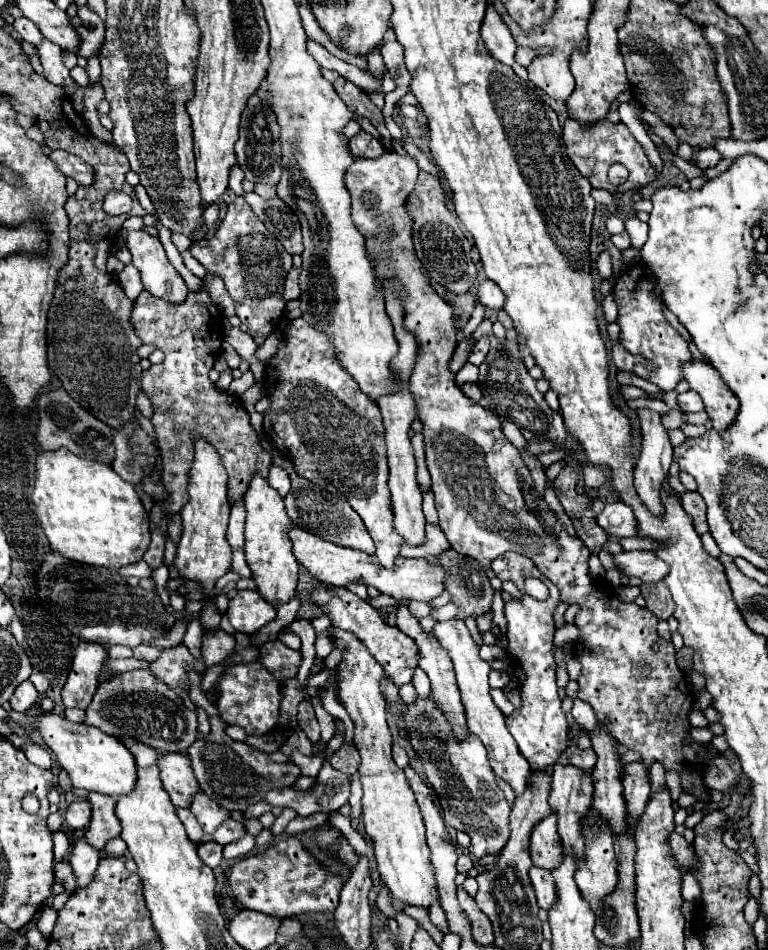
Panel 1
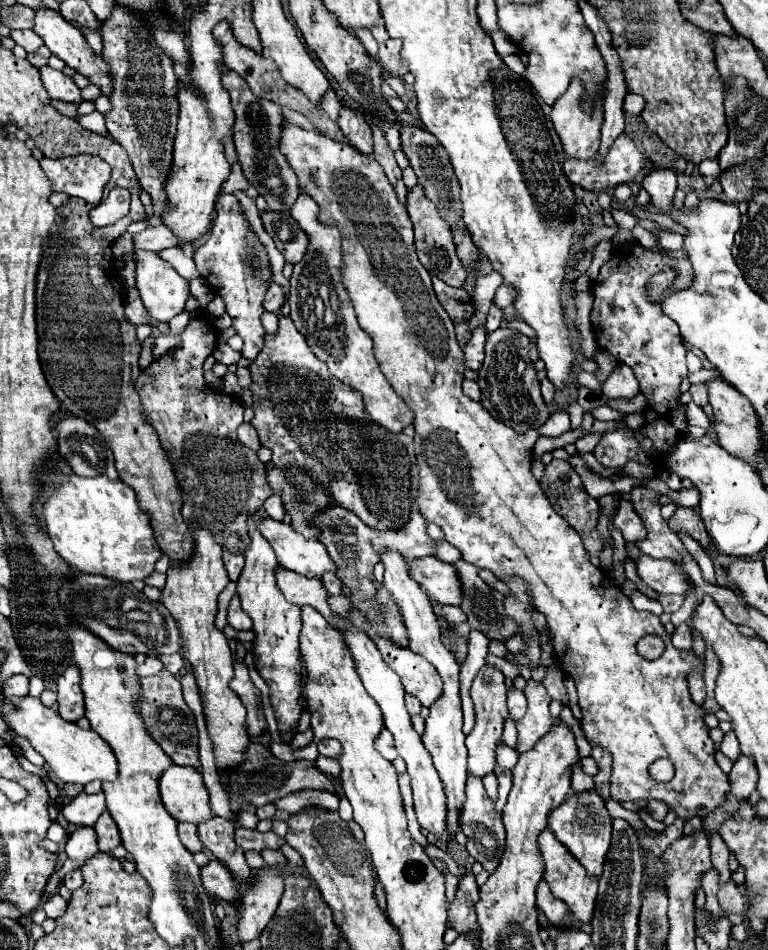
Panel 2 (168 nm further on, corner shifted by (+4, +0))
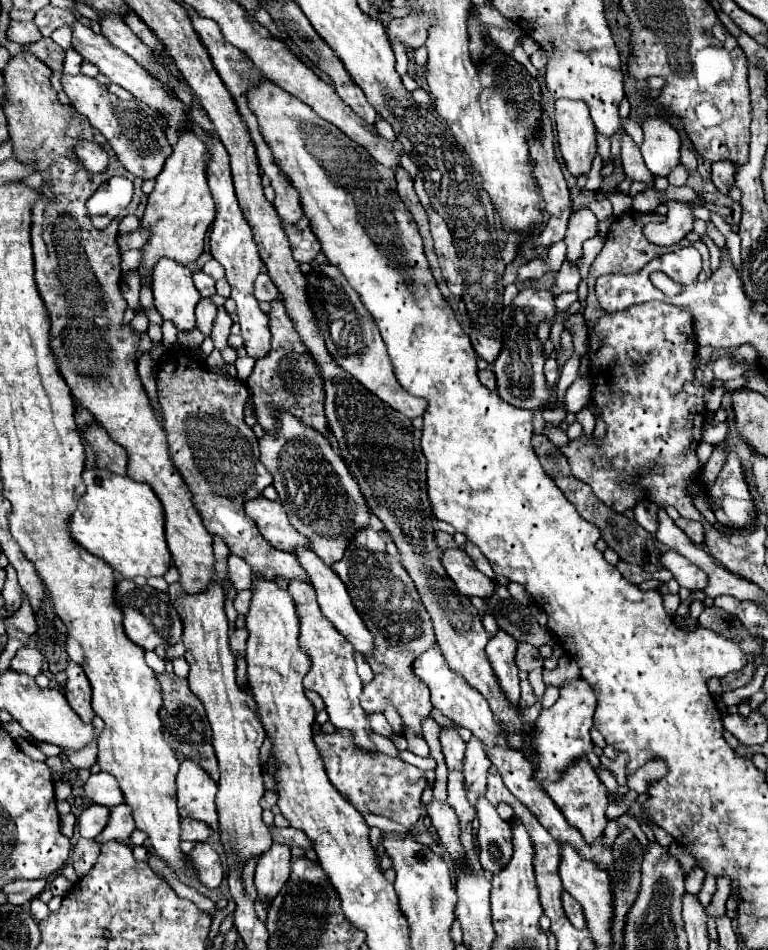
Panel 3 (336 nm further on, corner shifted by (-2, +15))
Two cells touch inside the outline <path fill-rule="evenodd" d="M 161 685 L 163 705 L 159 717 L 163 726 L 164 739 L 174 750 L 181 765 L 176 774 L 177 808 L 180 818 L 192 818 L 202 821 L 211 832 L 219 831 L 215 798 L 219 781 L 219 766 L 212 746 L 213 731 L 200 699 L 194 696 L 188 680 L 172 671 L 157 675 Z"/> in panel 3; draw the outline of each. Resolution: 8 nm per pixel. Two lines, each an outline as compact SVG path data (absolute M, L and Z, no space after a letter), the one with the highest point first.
M172 671L157 675L161 685L163 705L159 717L163 726L164 739L174 750L178 762L191 759L204 771L210 774L213 781L219 781L219 766L212 746L213 731L209 728L209 721L200 699L194 696L189 687L188 680L176 675Z
M191 759L181 762L176 774L177 808L180 818L202 821L211 832L219 831L215 798L218 787L210 774Z

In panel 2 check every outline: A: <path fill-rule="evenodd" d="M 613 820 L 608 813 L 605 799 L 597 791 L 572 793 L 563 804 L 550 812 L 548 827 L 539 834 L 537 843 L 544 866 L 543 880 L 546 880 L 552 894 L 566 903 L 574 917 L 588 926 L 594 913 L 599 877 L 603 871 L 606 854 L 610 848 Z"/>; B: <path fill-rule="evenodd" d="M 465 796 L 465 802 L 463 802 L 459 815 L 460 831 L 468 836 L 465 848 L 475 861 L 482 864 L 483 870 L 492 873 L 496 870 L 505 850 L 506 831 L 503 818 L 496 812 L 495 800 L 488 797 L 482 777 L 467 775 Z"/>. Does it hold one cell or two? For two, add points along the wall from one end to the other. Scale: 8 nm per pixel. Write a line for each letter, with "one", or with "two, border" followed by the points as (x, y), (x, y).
A: two, border (549, 827), (553, 835), (583, 867), (586, 873), (598, 879)
B: one

